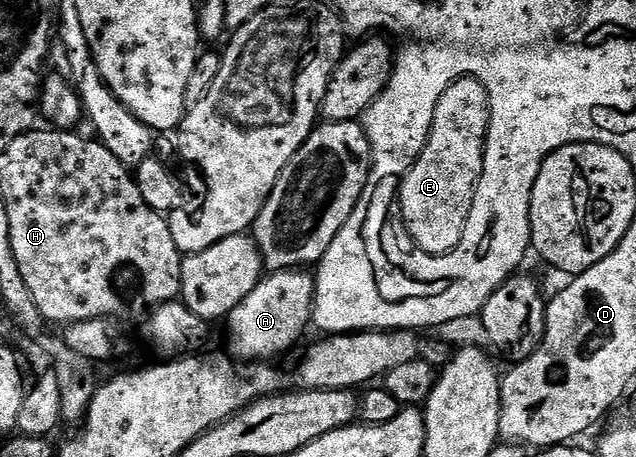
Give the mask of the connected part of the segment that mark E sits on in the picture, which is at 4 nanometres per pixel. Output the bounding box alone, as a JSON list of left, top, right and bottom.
[398,76,491,256]

